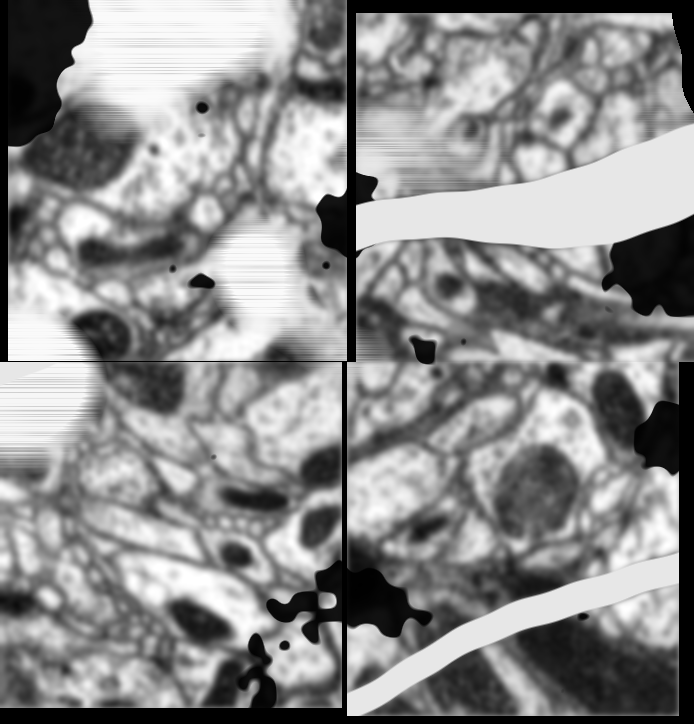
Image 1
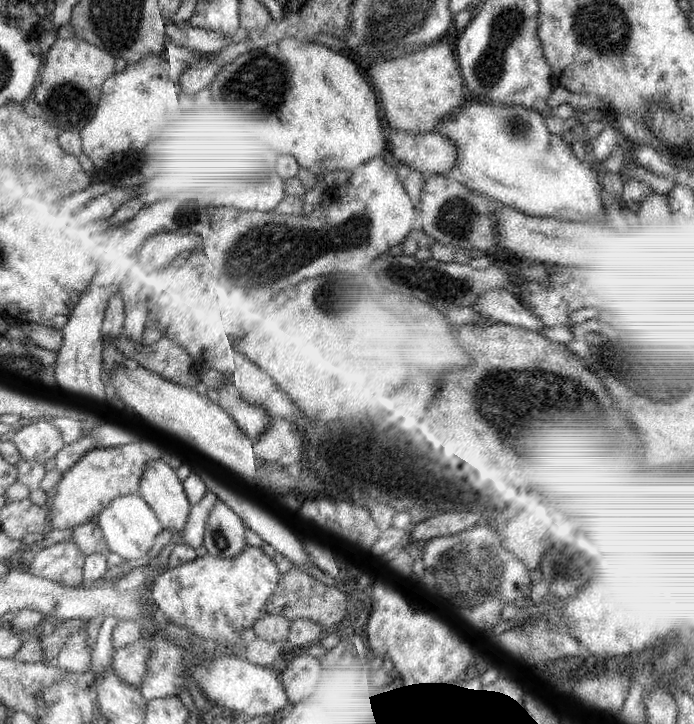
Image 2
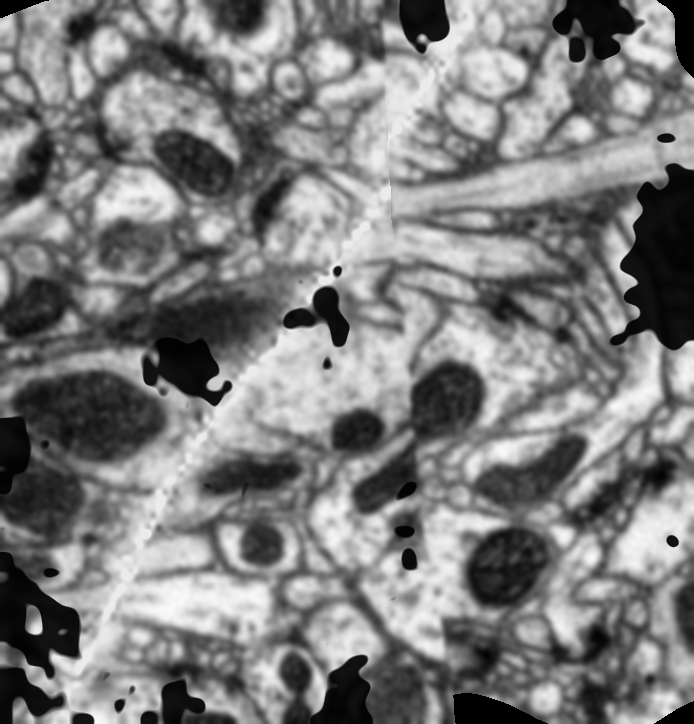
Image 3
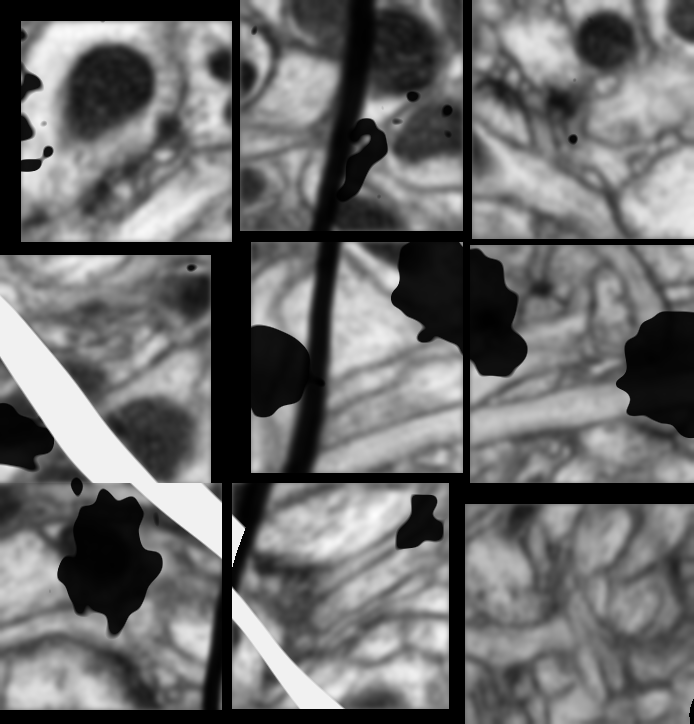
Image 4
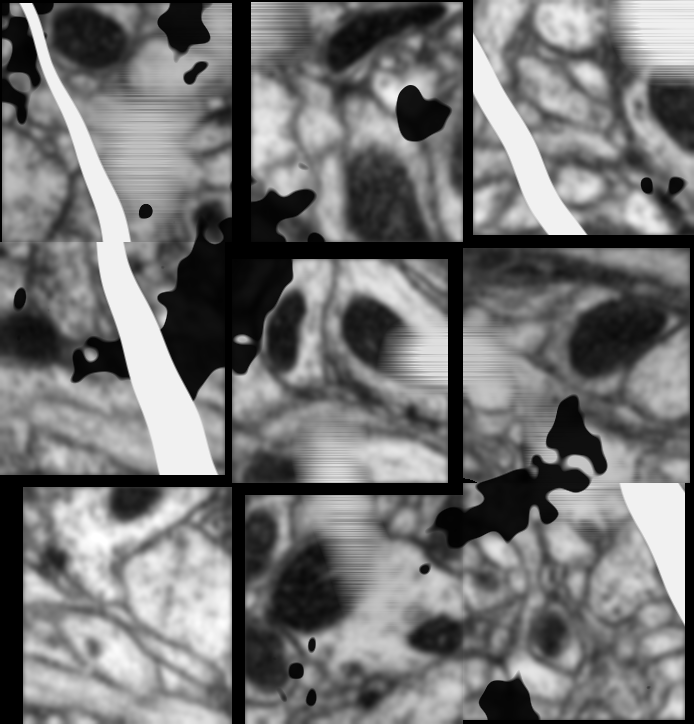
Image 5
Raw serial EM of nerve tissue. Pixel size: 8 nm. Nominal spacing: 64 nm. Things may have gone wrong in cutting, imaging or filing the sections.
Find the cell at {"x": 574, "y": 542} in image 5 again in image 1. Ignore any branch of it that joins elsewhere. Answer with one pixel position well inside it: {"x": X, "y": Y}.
{"x": 538, "y": 166}

